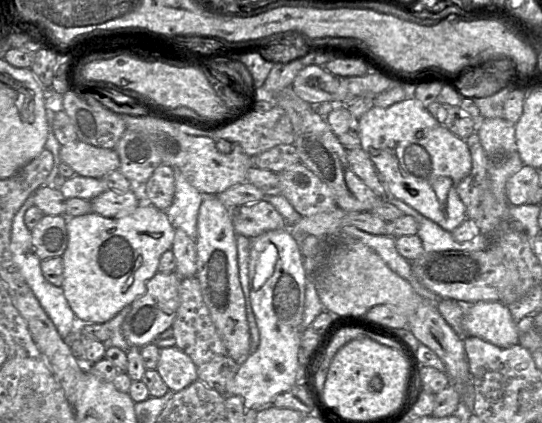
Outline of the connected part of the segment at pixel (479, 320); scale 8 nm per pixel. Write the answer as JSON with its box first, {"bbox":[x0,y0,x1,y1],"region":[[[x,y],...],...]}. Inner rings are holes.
{"bbox":[462,301,520,347],"region":[[[500,301],[467,304],[462,335],[475,336],[499,347],[516,345],[520,337],[508,306]]]}

